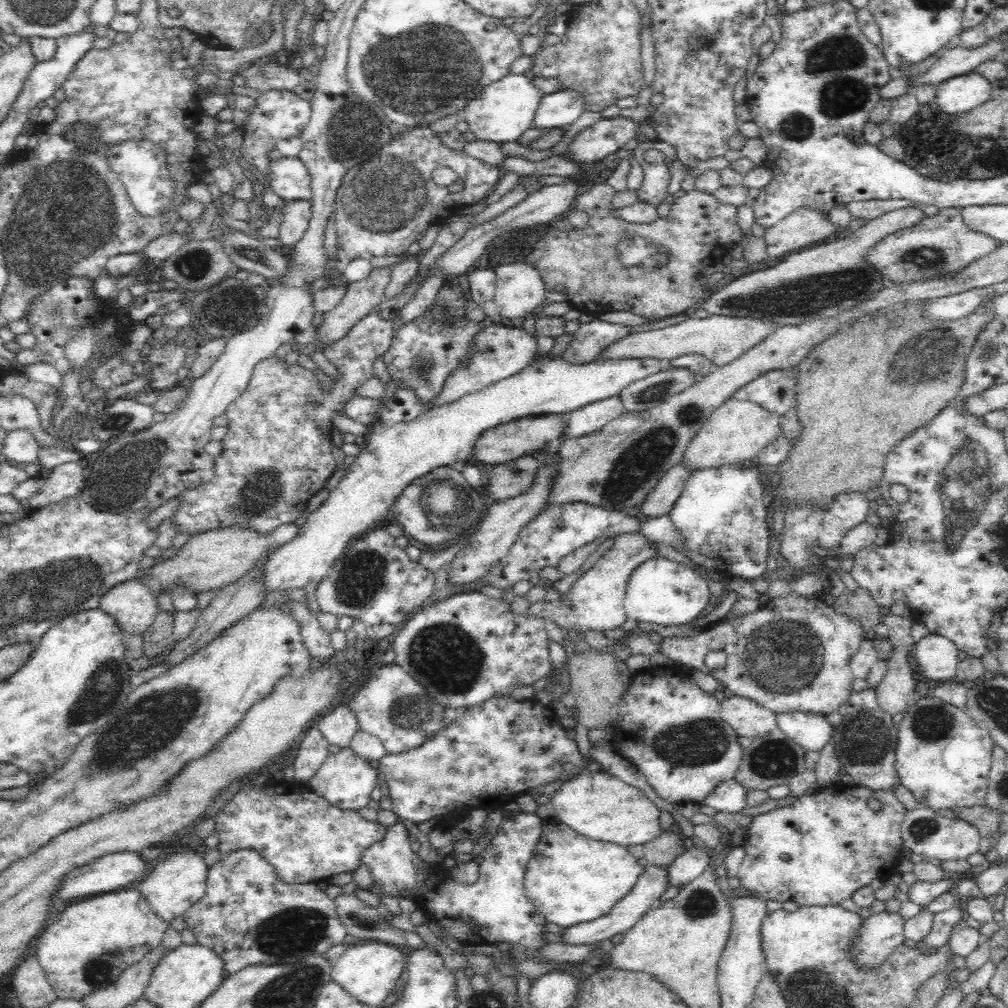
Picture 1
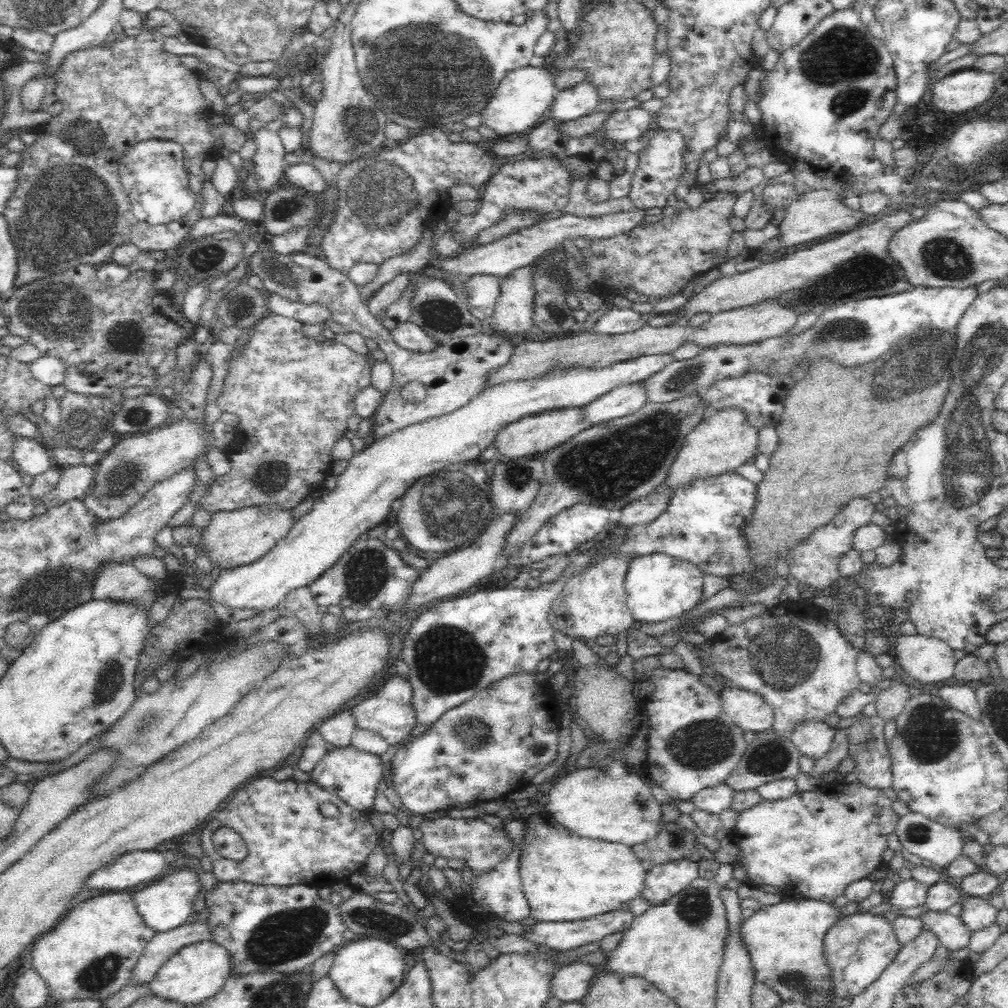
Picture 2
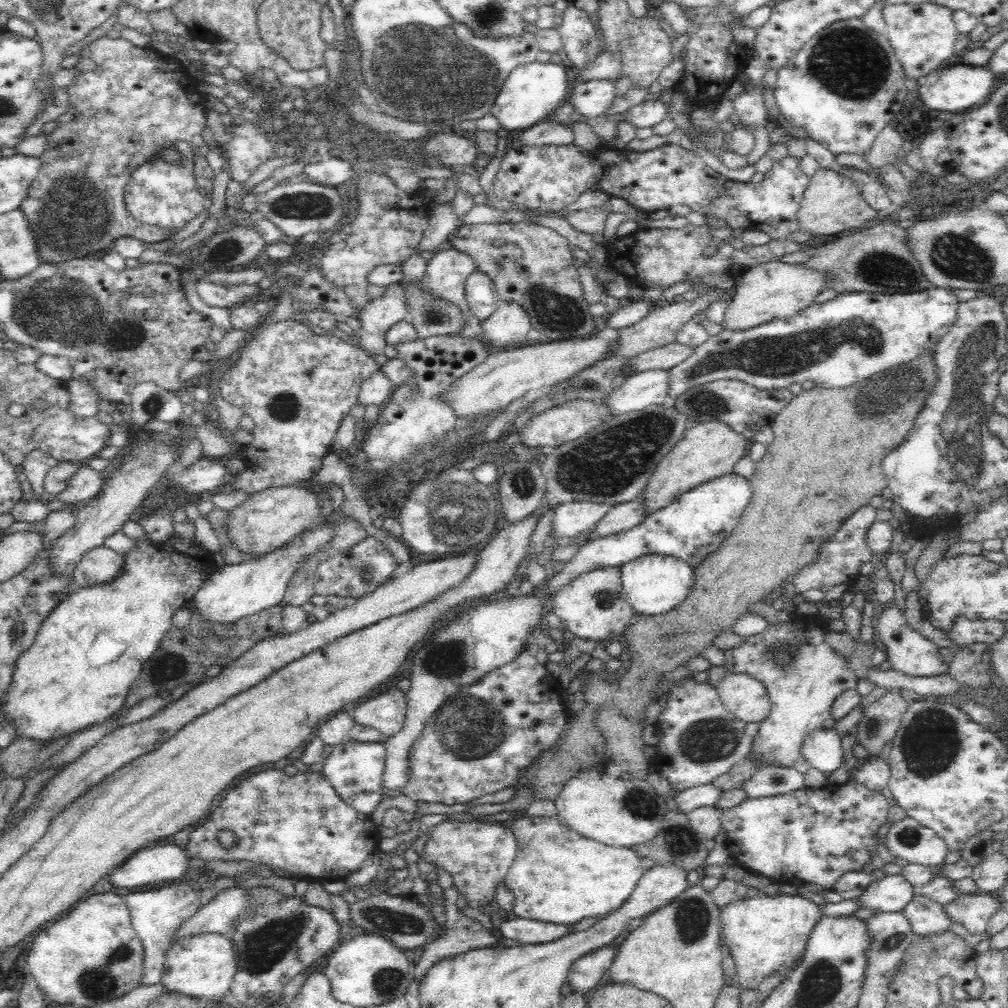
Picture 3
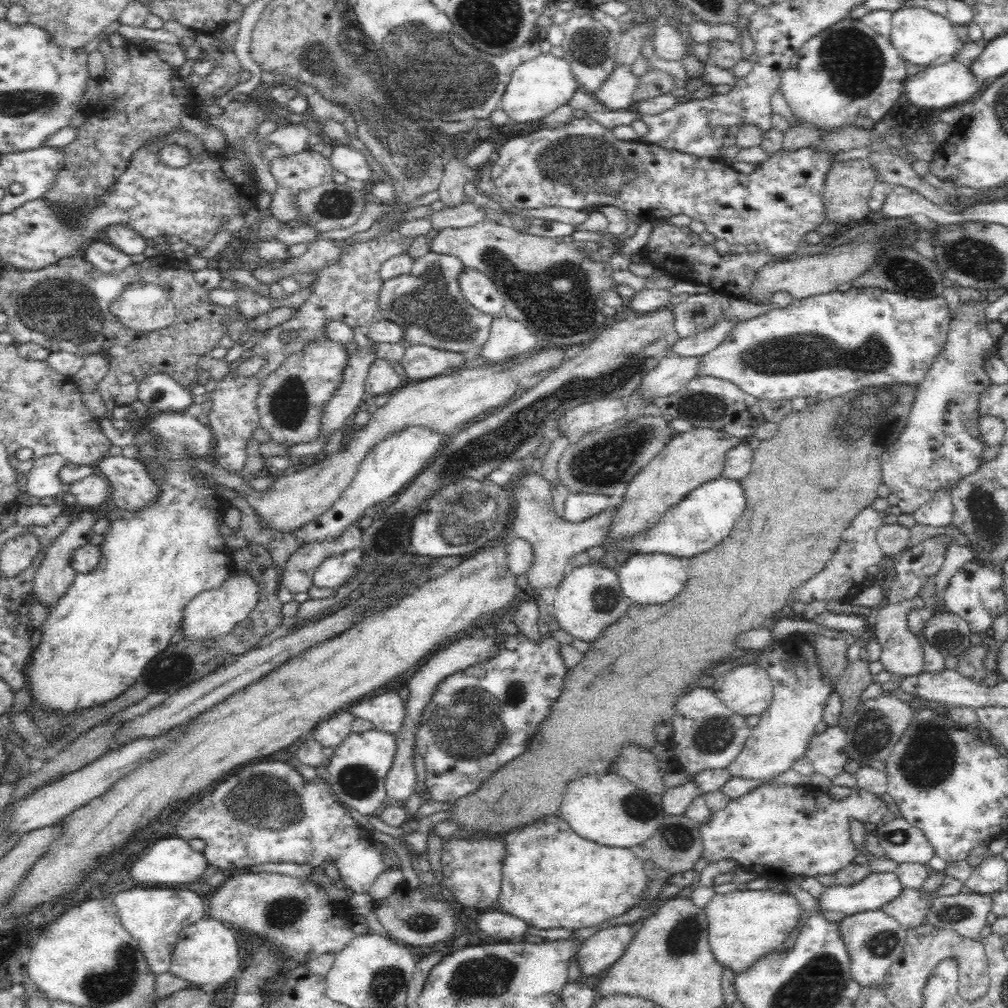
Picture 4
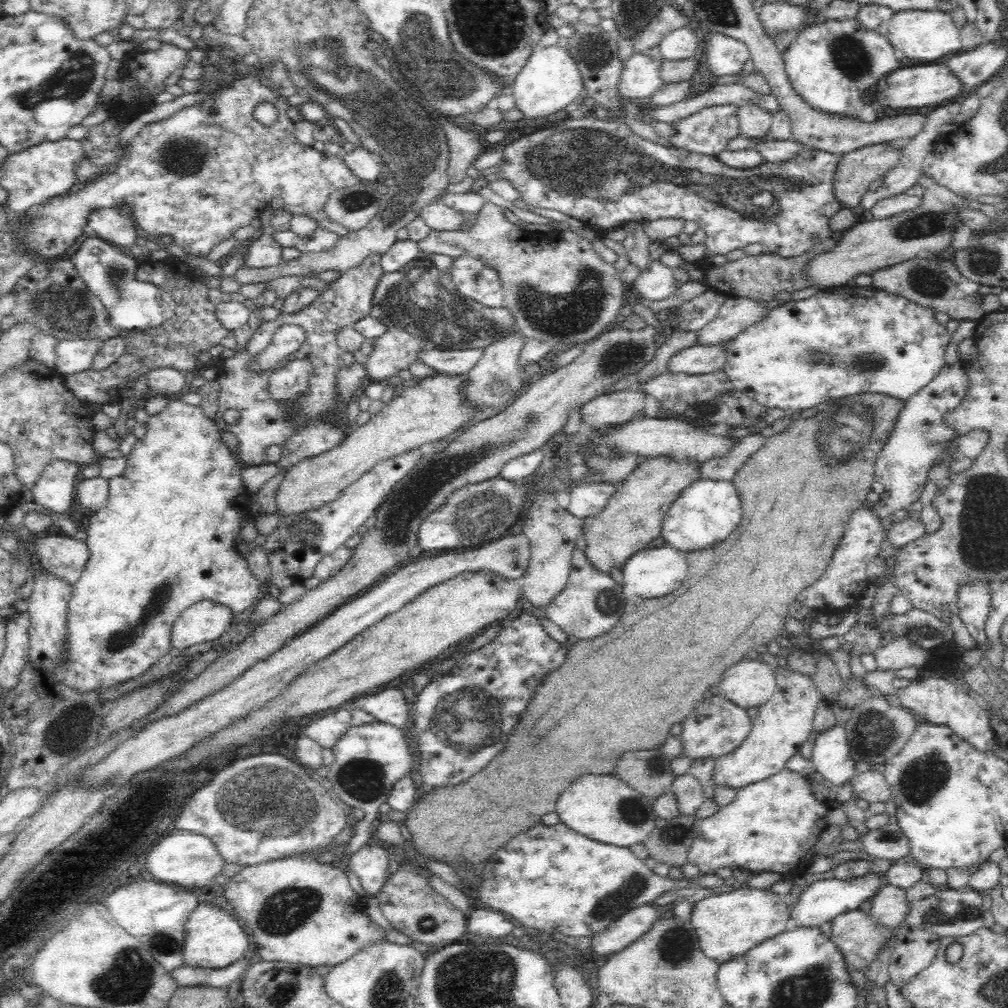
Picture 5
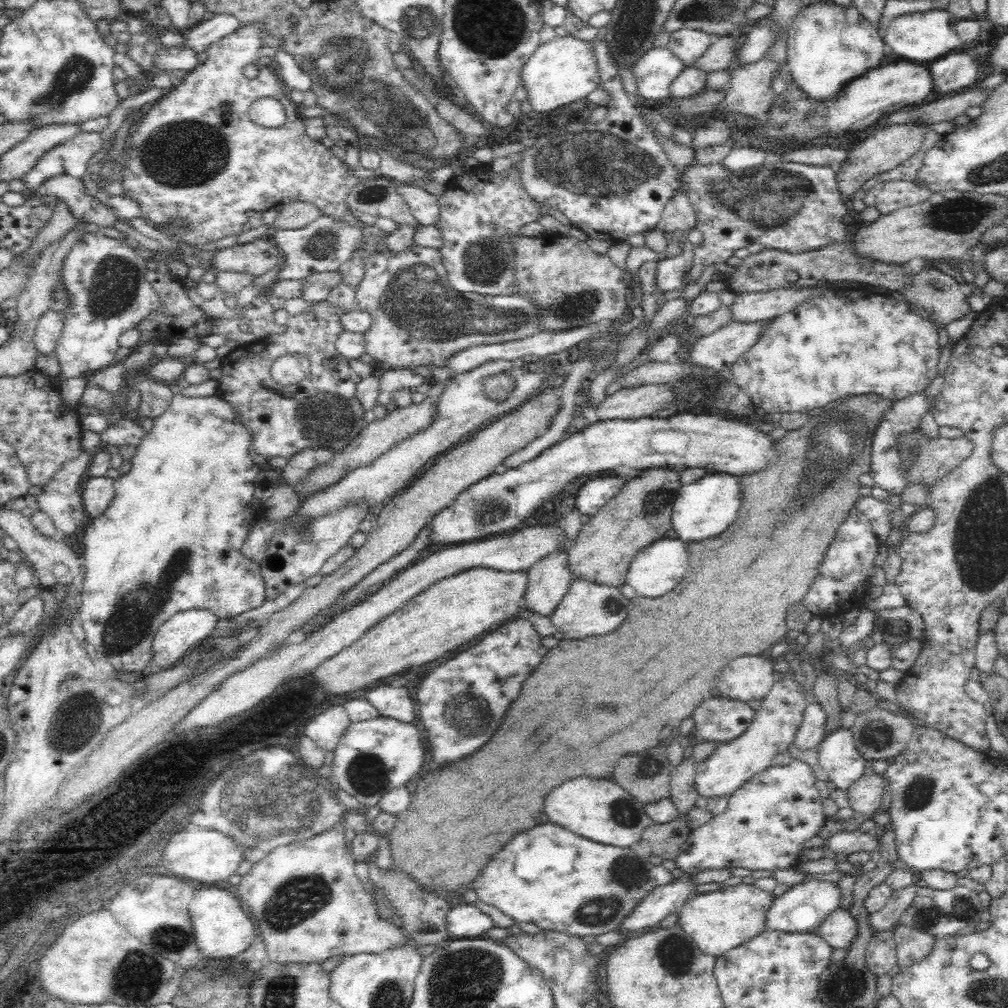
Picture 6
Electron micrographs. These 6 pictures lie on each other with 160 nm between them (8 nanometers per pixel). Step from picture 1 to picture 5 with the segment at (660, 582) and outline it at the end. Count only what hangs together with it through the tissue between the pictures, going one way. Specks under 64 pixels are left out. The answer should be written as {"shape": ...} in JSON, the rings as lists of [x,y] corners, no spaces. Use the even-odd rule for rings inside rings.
{"shape":[[[667,543],[660,547],[639,550],[623,566],[622,572],[626,582],[624,591],[627,595],[644,599],[664,597],[681,586],[688,568],[687,554]]]}

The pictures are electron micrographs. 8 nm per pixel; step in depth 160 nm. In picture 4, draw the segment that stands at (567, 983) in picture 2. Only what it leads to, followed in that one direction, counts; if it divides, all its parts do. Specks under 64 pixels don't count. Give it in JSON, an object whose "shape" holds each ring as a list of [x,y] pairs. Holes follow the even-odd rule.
{"shape":[[[633,923],[616,924],[596,931],[581,942],[577,959],[582,974],[594,976],[608,970],[624,954],[636,931]]]}

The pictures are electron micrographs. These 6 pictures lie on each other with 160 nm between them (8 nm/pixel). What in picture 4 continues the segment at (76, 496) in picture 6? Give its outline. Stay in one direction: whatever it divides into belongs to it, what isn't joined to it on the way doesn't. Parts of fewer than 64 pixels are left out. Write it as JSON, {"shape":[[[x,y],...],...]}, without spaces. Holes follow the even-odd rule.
{"shape":[[[49,454],[37,458],[31,471],[27,474],[27,489],[30,496],[44,501],[53,501],[63,494],[66,487],[60,482],[59,472],[68,463],[59,454]]]}

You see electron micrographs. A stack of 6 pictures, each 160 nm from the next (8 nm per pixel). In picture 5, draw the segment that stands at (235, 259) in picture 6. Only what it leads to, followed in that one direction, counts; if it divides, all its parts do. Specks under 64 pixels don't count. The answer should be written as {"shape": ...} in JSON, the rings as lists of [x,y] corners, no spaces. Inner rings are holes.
{"shape":[[[272,230],[257,234],[248,245],[246,254],[242,254],[242,266],[249,269],[276,266],[281,262],[281,246],[274,241]]]}

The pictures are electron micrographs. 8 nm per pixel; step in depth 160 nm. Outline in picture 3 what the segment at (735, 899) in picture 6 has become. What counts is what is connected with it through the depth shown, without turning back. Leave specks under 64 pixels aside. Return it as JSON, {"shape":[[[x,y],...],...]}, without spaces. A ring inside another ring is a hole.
{"shape":[[[756,895],[722,904],[720,917],[721,946],[729,950],[735,962],[736,983],[742,989],[756,989],[772,972],[784,972],[800,960],[808,934],[823,914],[816,903],[800,895]]]}

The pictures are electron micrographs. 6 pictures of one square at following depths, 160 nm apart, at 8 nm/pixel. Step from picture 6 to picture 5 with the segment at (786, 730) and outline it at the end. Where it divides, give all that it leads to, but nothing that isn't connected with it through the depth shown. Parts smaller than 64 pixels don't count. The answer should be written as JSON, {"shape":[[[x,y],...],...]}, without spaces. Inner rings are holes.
{"shape":[[[773,665],[776,686],[775,692],[765,704],[760,706],[757,716],[752,719],[753,727],[740,746],[732,752],[715,758],[712,770],[712,785],[739,789],[752,782],[764,780],[785,767],[786,761],[798,753],[800,746],[808,740],[812,731],[812,719],[821,695],[814,681],[808,675],[798,673],[787,666]]]}

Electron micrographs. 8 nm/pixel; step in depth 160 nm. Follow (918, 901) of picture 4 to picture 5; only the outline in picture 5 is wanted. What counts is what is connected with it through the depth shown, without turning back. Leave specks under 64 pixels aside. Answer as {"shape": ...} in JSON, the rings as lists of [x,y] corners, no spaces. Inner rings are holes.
{"shape":[[[887,883],[871,898],[870,914],[892,929],[898,927],[898,922],[908,908],[904,889]]]}

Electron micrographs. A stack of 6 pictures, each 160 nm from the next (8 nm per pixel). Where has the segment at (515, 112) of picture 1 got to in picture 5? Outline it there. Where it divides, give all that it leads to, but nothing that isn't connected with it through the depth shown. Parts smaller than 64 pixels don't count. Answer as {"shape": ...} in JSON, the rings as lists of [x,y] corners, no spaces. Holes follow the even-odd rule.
{"shape":[[[539,44],[536,45],[526,64],[516,76],[514,86],[509,90],[516,101],[515,108],[524,113],[524,117],[530,119],[563,112],[585,93],[584,79],[578,65],[566,46],[555,44],[540,47]]]}

